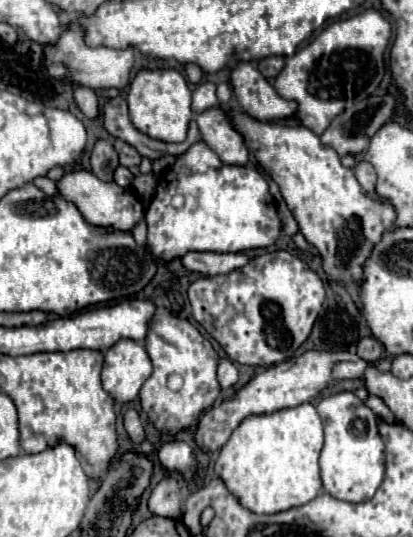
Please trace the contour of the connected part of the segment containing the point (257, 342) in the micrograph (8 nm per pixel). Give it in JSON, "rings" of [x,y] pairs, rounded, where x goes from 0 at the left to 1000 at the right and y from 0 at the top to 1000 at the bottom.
{"rings":[[[663,466],[615,477],[596,495],[460,529],[470,596],[542,648],[557,670],[600,682],[659,682],[702,667],[751,626],[785,562],[775,514],[722,477]]]}

